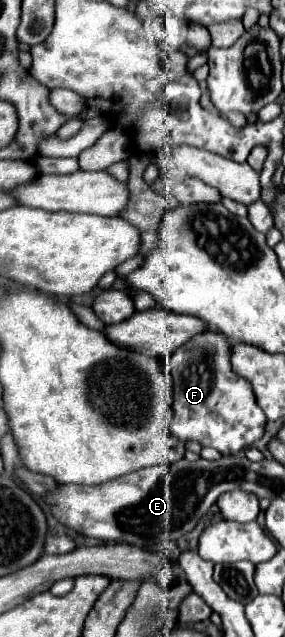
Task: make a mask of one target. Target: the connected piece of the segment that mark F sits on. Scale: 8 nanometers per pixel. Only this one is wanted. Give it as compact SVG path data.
M206 332L202 336L192 338L188 344L180 346L174 352L174 436L182 442L196 440L202 446L212 446L222 454L238 454L242 448L252 446L264 434L264 412L258 408L254 400L254 392L248 380L242 380L232 372L230 366L230 344L218 332Z

